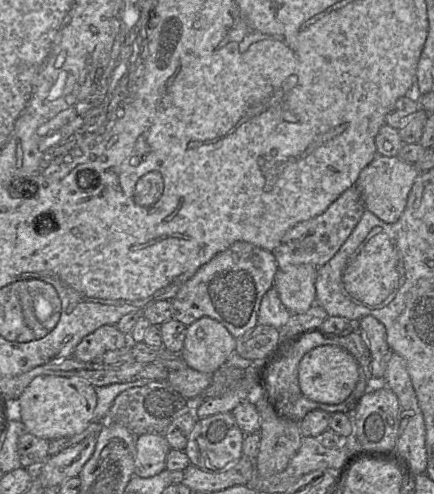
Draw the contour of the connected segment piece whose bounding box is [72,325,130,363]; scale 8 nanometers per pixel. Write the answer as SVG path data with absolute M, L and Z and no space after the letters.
M103 325L80 341L72 357L81 362L99 363L105 352L129 345L129 337L120 332L116 325Z

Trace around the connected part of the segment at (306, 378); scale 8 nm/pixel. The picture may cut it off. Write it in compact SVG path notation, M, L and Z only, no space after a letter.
M324 345L304 355L298 368L298 382L301 393L306 398L324 404L344 402L356 387L359 379L359 365L344 348Z

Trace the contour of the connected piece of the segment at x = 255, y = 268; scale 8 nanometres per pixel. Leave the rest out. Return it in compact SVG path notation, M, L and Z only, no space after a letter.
M235 242L199 268L171 299L172 318L189 326L202 317L221 323L235 338L241 338L258 325L258 311L265 293L273 287L278 270L272 252L247 242Z

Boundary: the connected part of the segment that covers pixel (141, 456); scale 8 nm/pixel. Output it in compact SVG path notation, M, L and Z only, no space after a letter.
M163 435L136 436L135 446L135 476L151 478L166 469L166 459L171 448Z

